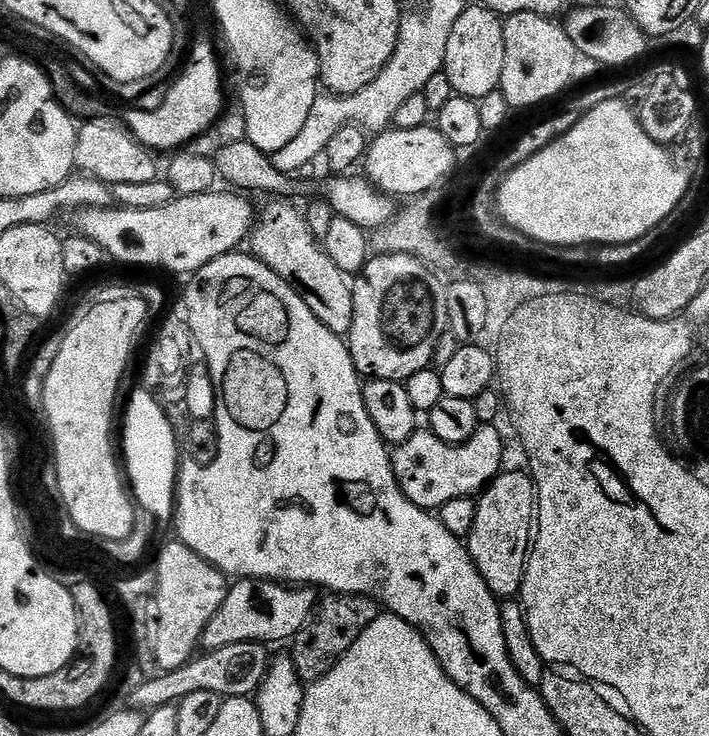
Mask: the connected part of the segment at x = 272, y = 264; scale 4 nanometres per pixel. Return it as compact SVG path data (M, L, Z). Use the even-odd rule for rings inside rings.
M280 198L273 199L268 203L272 204L265 206L261 216L259 213L246 241L247 247L252 247L249 248L251 255L270 270L274 270L274 274L278 274L278 278L285 280L299 294L302 302L306 302L306 306L310 306L310 310L316 315L318 322L322 322L322 326L326 326L334 334L347 337L350 326L354 322L354 298L349 277L342 270L338 270L338 266L334 266L334 262L330 262L330 258L318 243L316 235L310 230L307 215L301 209L299 212L298 209L291 208L288 202Z

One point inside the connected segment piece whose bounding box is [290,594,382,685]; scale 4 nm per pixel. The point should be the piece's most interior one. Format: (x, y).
(338, 621)

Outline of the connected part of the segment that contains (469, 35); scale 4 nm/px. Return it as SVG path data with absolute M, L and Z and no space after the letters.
M483 6L465 7L462 18L450 30L450 42L446 42L443 72L450 80L453 93L477 102L486 98L486 94L500 87L502 62L506 62L506 42L501 17Z

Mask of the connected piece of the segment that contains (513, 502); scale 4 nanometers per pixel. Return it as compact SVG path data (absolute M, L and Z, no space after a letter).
M501 471L479 493L474 530L470 530L466 537L466 547L478 574L482 574L486 586L498 598L516 598L521 595L537 516L536 483L527 471Z

